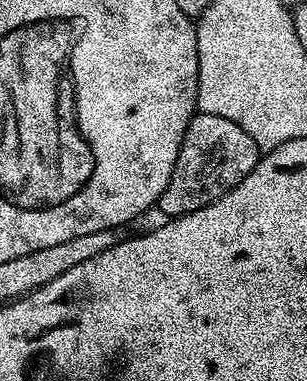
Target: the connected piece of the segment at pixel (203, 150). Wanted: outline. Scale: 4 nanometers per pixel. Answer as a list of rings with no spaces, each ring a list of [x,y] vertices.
[[[196,112],[183,136],[181,151],[173,167],[173,175],[160,195],[157,209],[170,219],[201,211],[209,203],[230,193],[259,161],[261,150],[233,119],[221,119],[221,115]]]

